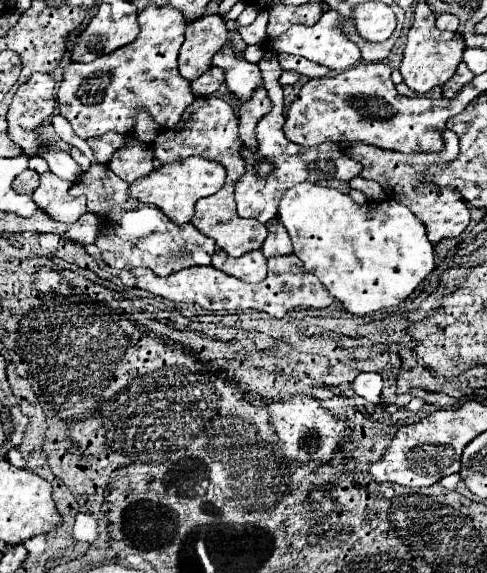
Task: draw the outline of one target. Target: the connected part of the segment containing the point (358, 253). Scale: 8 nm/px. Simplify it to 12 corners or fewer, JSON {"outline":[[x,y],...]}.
{"outline":[[305,181],[279,219],[343,309],[397,307],[435,269],[421,219]]}

